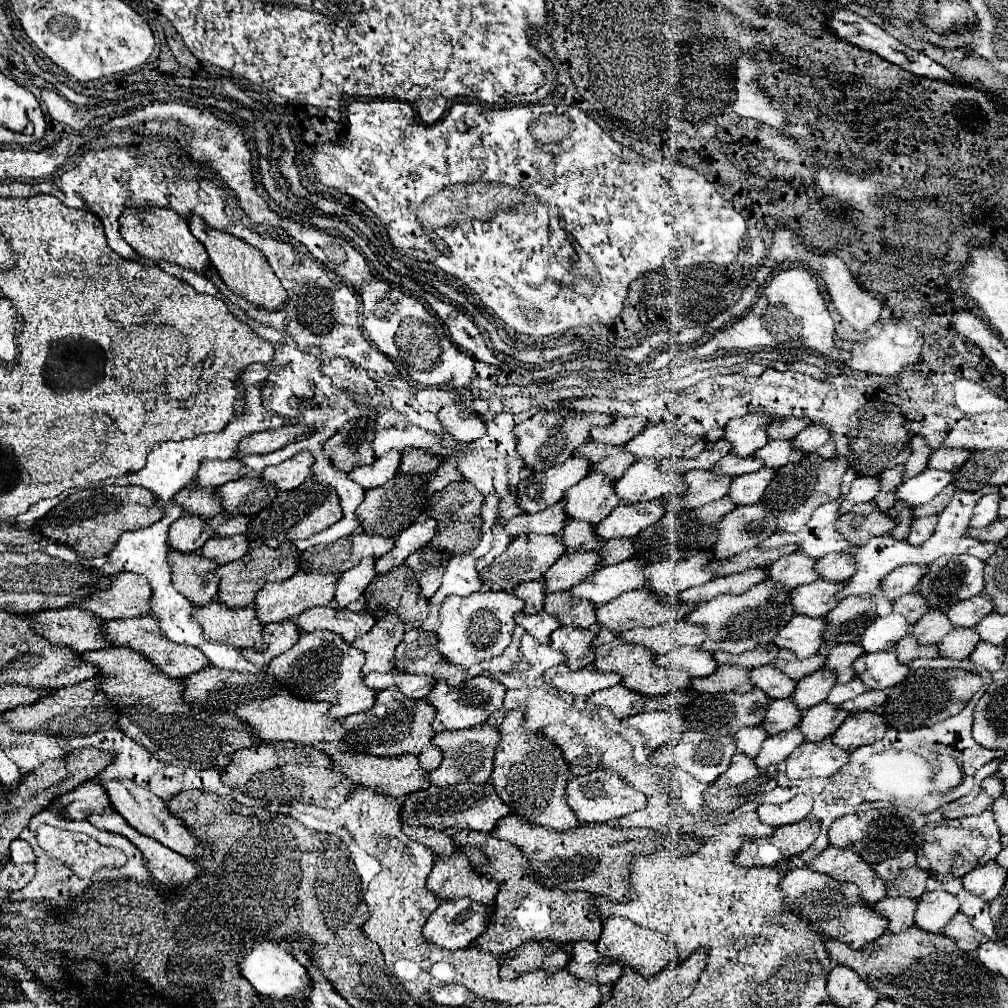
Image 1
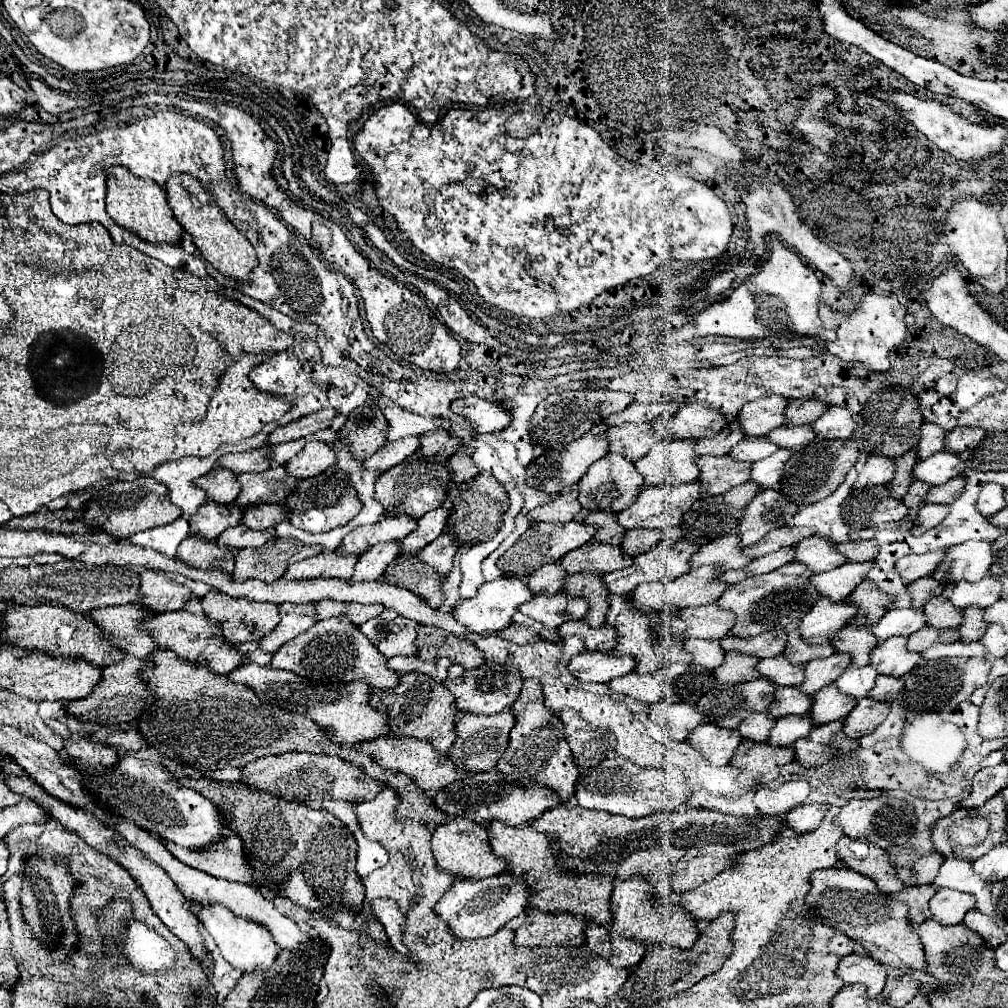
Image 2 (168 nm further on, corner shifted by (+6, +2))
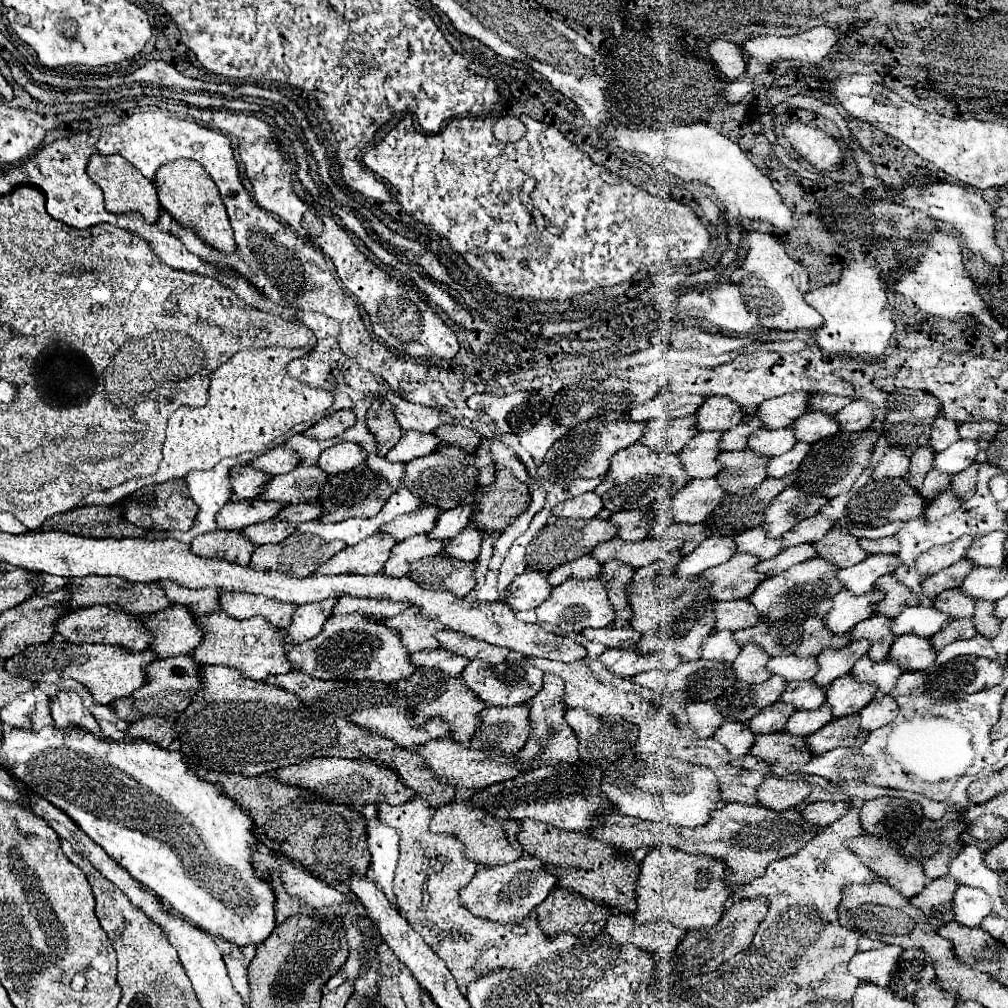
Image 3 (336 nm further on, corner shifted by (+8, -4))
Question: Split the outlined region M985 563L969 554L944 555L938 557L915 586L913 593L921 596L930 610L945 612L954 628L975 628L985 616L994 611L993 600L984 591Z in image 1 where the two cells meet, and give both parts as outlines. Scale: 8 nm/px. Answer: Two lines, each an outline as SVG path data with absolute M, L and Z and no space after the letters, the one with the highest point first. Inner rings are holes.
M969 554L944 555L938 557L915 586L913 593L921 596L930 610L940 610L946 612L951 606L955 606L962 600L972 599L973 596L980 595L984 591L984 571L985 563L977 557Z
M981 593L972 599L962 600L959 604L951 606L945 616L954 628L975 628L985 616L994 611L993 600Z

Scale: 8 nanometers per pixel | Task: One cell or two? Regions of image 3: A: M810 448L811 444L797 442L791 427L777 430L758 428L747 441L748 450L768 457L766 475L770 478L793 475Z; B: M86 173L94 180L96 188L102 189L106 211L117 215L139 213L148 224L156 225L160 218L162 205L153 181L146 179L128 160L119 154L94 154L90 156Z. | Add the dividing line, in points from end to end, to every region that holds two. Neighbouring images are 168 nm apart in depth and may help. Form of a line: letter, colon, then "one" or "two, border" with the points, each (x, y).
A: two, border (797, 443), (784, 453), (768, 459)
B: one

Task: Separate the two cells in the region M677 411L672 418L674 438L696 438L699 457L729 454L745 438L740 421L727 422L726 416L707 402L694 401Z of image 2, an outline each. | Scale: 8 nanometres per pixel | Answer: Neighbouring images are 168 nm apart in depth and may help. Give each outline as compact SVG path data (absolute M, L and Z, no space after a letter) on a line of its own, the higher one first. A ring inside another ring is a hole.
M707 402L682 405L672 418L674 438L712 438L728 425L726 416Z
M735 419L729 422L719 434L712 435L712 438L697 439L695 452L698 453L699 457L705 455L723 456L729 454L743 438L745 438L745 432L740 421Z

